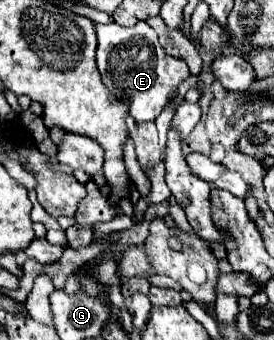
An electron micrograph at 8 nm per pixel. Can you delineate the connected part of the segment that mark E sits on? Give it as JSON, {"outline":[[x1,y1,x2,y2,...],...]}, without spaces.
{"outline":[[139,21,135,27,127,29,117,23,97,25,97,67,107,89,123,103,131,105,131,117,137,121,155,121,163,107,169,103,171,91,175,91,189,75,187,63,165,53,157,41,157,33,145,23]]}

